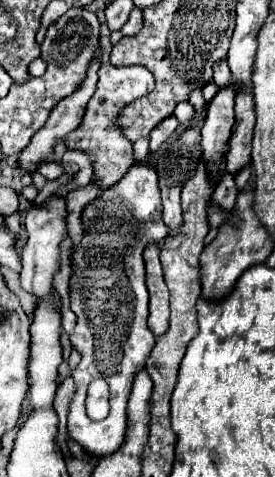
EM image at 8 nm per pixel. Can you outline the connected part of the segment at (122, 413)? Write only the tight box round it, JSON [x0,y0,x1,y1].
[69,165,169,457]

